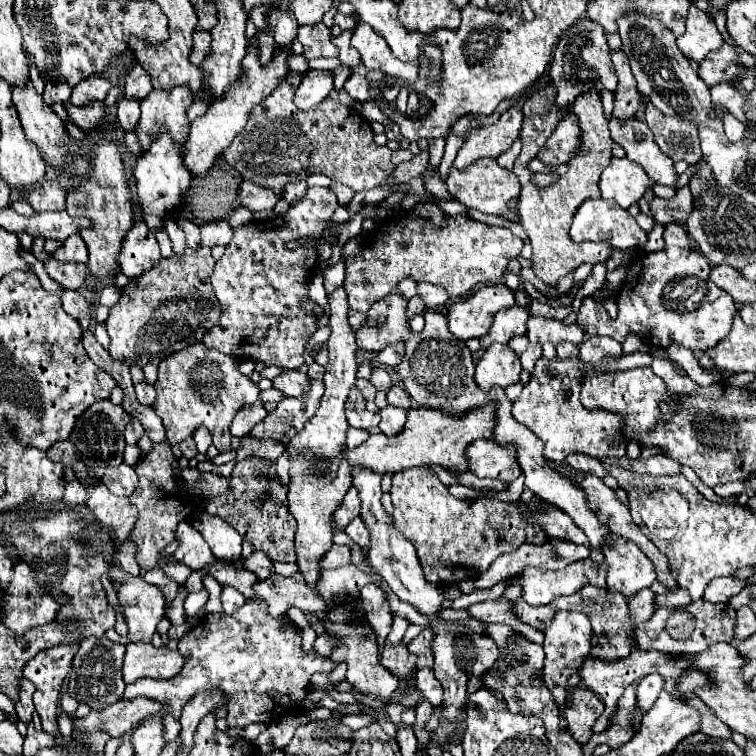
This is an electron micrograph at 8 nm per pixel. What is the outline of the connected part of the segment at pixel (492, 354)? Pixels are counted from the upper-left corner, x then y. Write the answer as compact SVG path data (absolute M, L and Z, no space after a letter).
M496 343L490 345L476 363L474 379L482 391L490 391L494 385L506 387L510 383L518 383L520 371L520 357L508 345Z

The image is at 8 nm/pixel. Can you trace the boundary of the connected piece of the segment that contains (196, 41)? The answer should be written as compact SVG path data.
M196 31L192 35L192 51L190 51L190 63L192 65L200 65L200 59L204 59L204 55L208 53L210 41L212 41L212 37L208 31Z

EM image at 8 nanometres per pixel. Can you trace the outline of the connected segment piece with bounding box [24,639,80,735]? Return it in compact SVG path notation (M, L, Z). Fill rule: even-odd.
M80 639L66 645L60 643L52 649L40 651L24 665L24 677L36 685L34 705L42 719L42 727L52 735L58 735L58 723L56 723L58 697L78 647Z

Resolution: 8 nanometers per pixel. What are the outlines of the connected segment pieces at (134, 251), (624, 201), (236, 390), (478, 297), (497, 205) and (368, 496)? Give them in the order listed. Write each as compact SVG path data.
M136 221L124 239L124 251L120 251L120 269L126 277L140 277L160 261L160 247L144 221Z
M628 157L612 159L600 177L600 191L602 199L612 199L620 207L628 209L632 203L652 187L654 183L648 179L646 171L632 163Z
M196 343L178 351L158 365L158 381L154 383L156 389L156 403L154 411L162 419L166 427L166 437L170 445L178 445L188 435L192 435L198 427L206 427L212 433L214 447L220 453L230 451L230 433L228 427L240 411L240 407L258 401L258 385L244 377L240 371L240 361L234 355L224 355L216 349L204 347L204 343Z
M486 285L472 297L458 301L448 311L448 327L456 339L472 339L488 333L494 315L514 305L514 293L504 285Z
M478 159L472 165L468 165L466 169L456 169L454 165L448 171L446 177L448 183L448 193L452 195L454 201L466 205L466 207L474 207L482 213L496 213L502 217L508 217L508 199L518 197L520 193L520 183L516 179L516 175L508 169L498 167L496 159Z
M360 467L360 471L352 471L352 483L360 491L360 499L362 499L360 515L368 523L368 529L370 529L370 563L382 575L388 587L398 595L400 601L410 603L420 613L434 615L436 611L440 611L440 603L444 601L442 587L428 587L428 583L424 583L424 573L420 573L418 557L416 557L412 543L404 539L400 533L396 533L396 529L392 527L392 521L382 509L380 479L382 479L380 475L372 475L372 471L368 471L366 467Z

